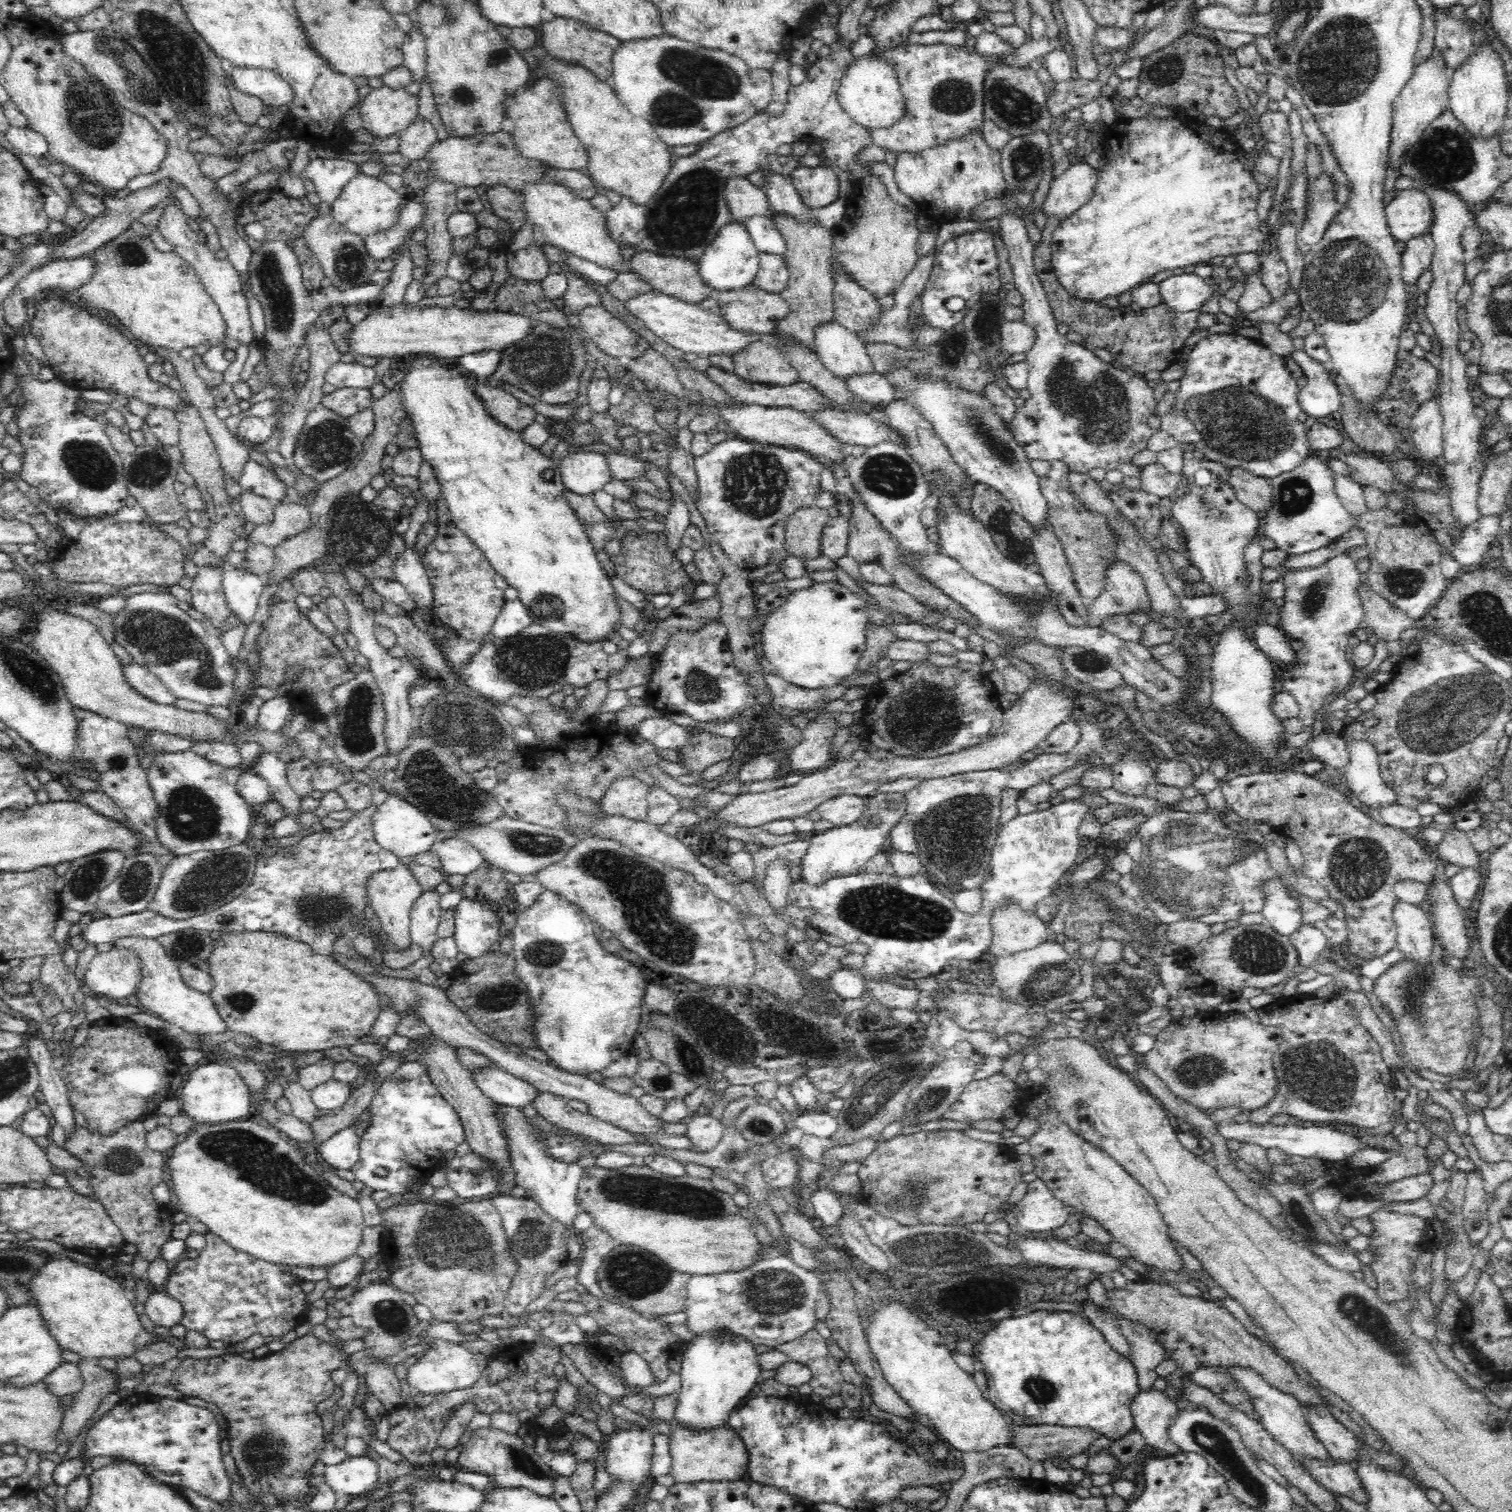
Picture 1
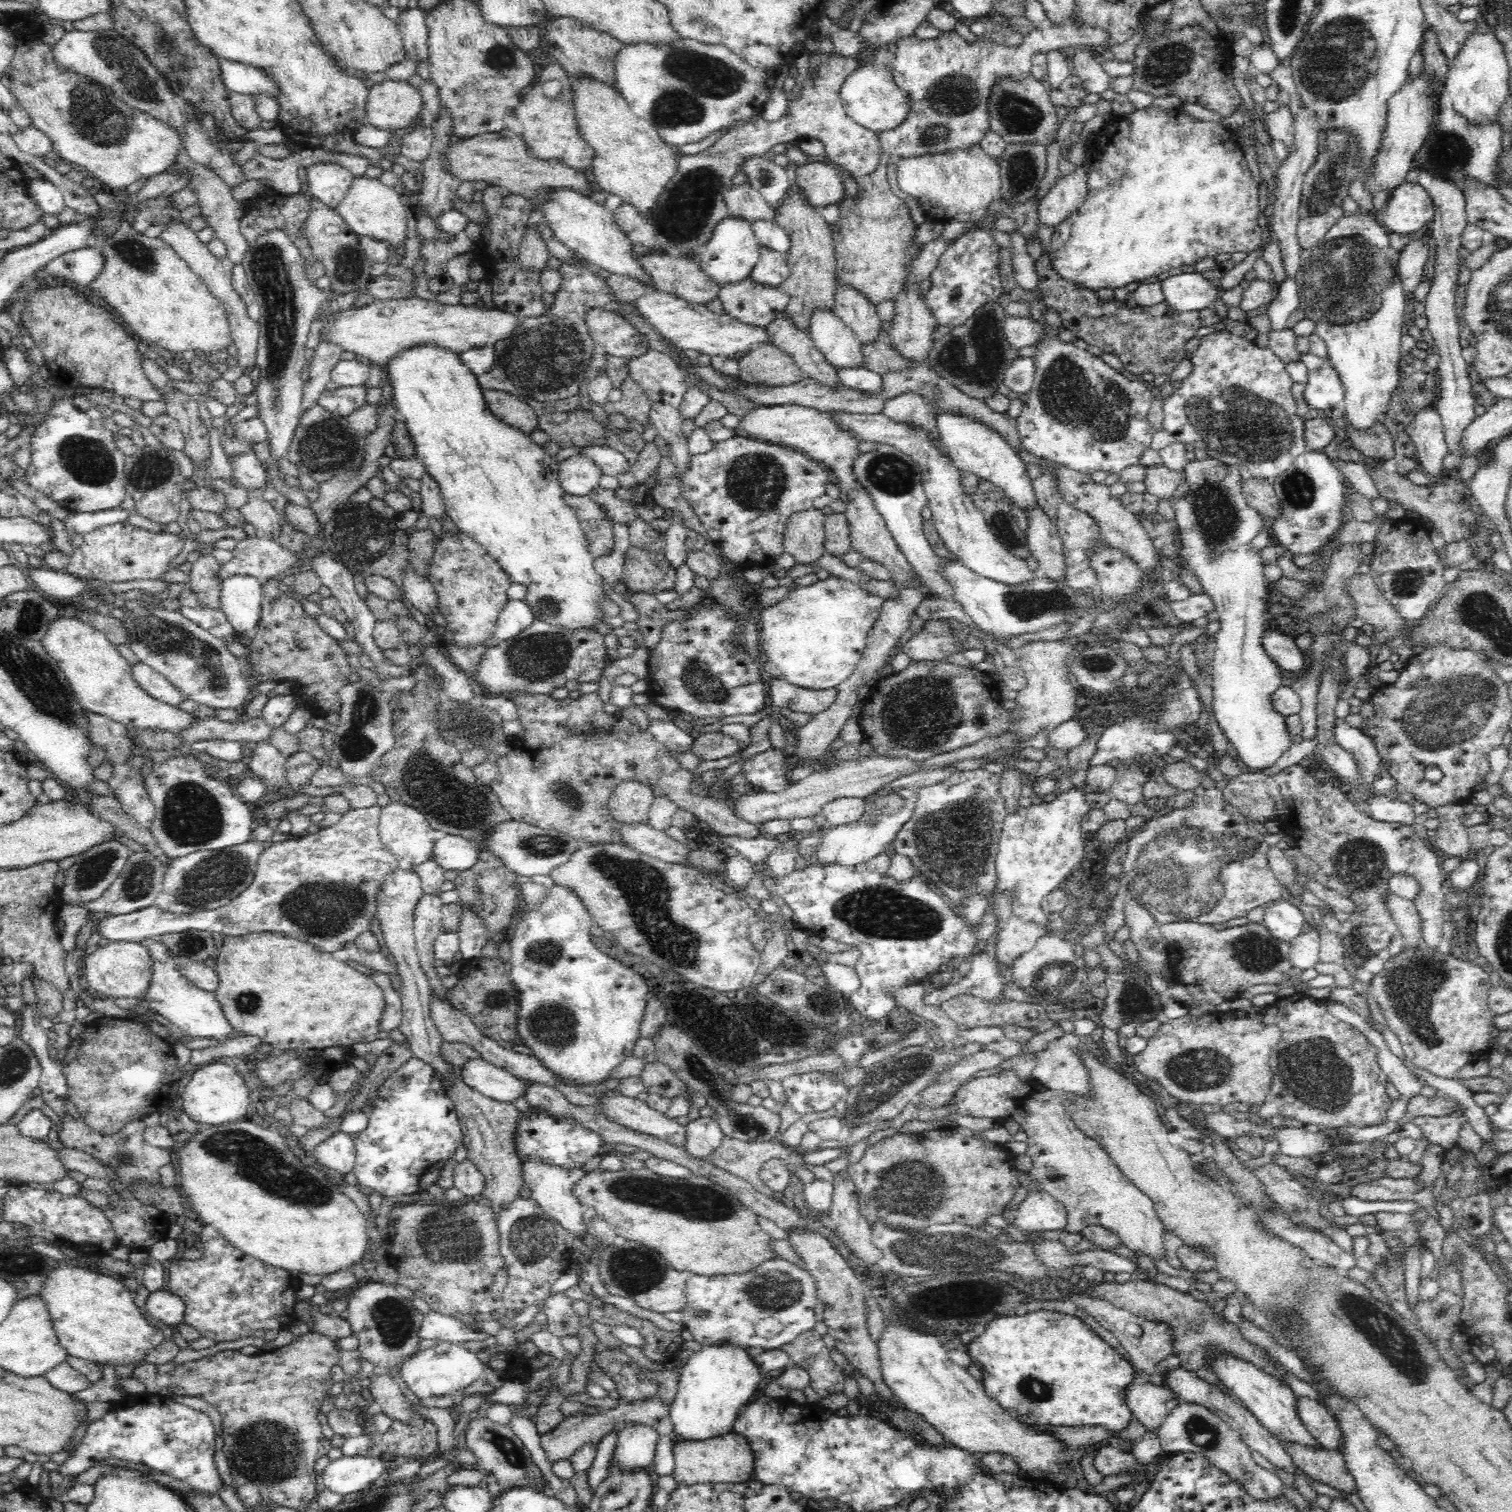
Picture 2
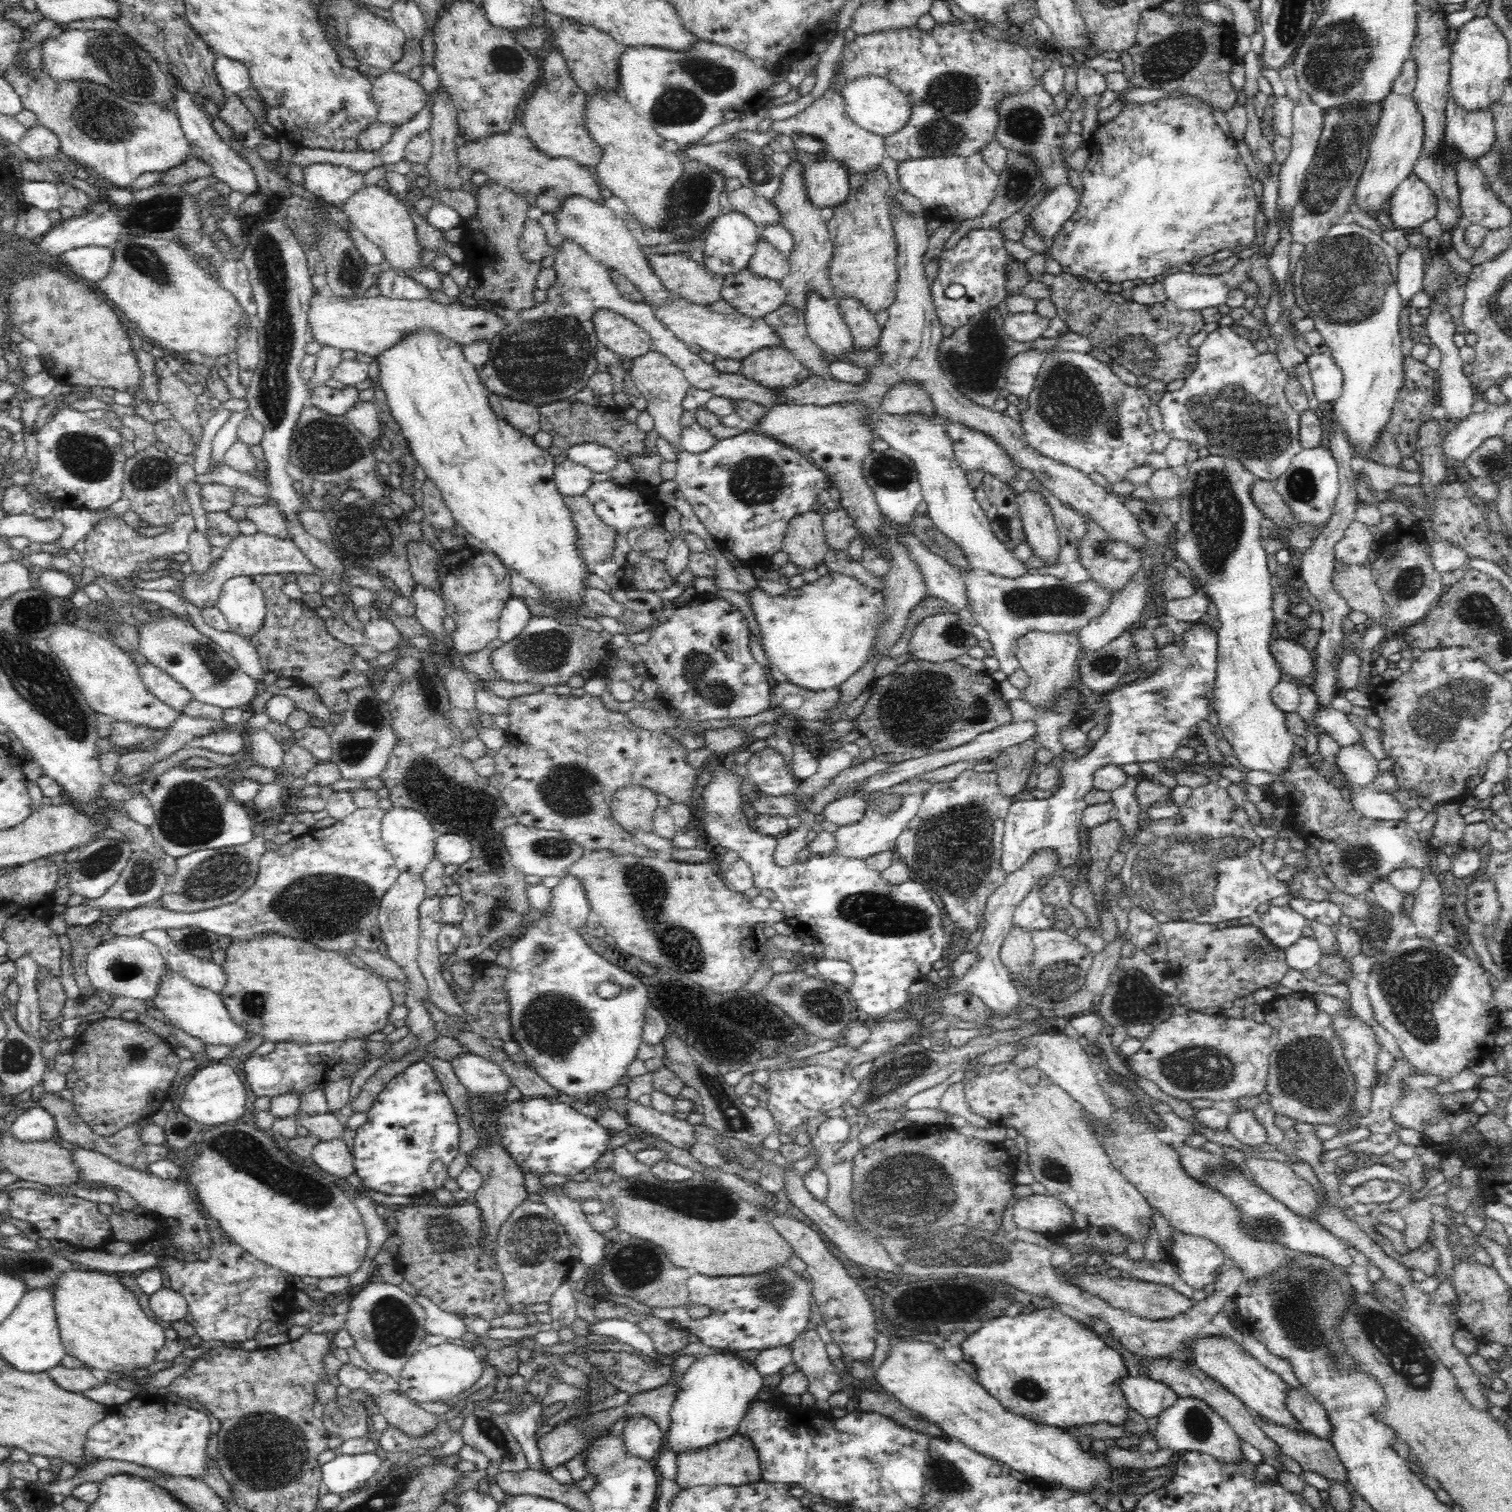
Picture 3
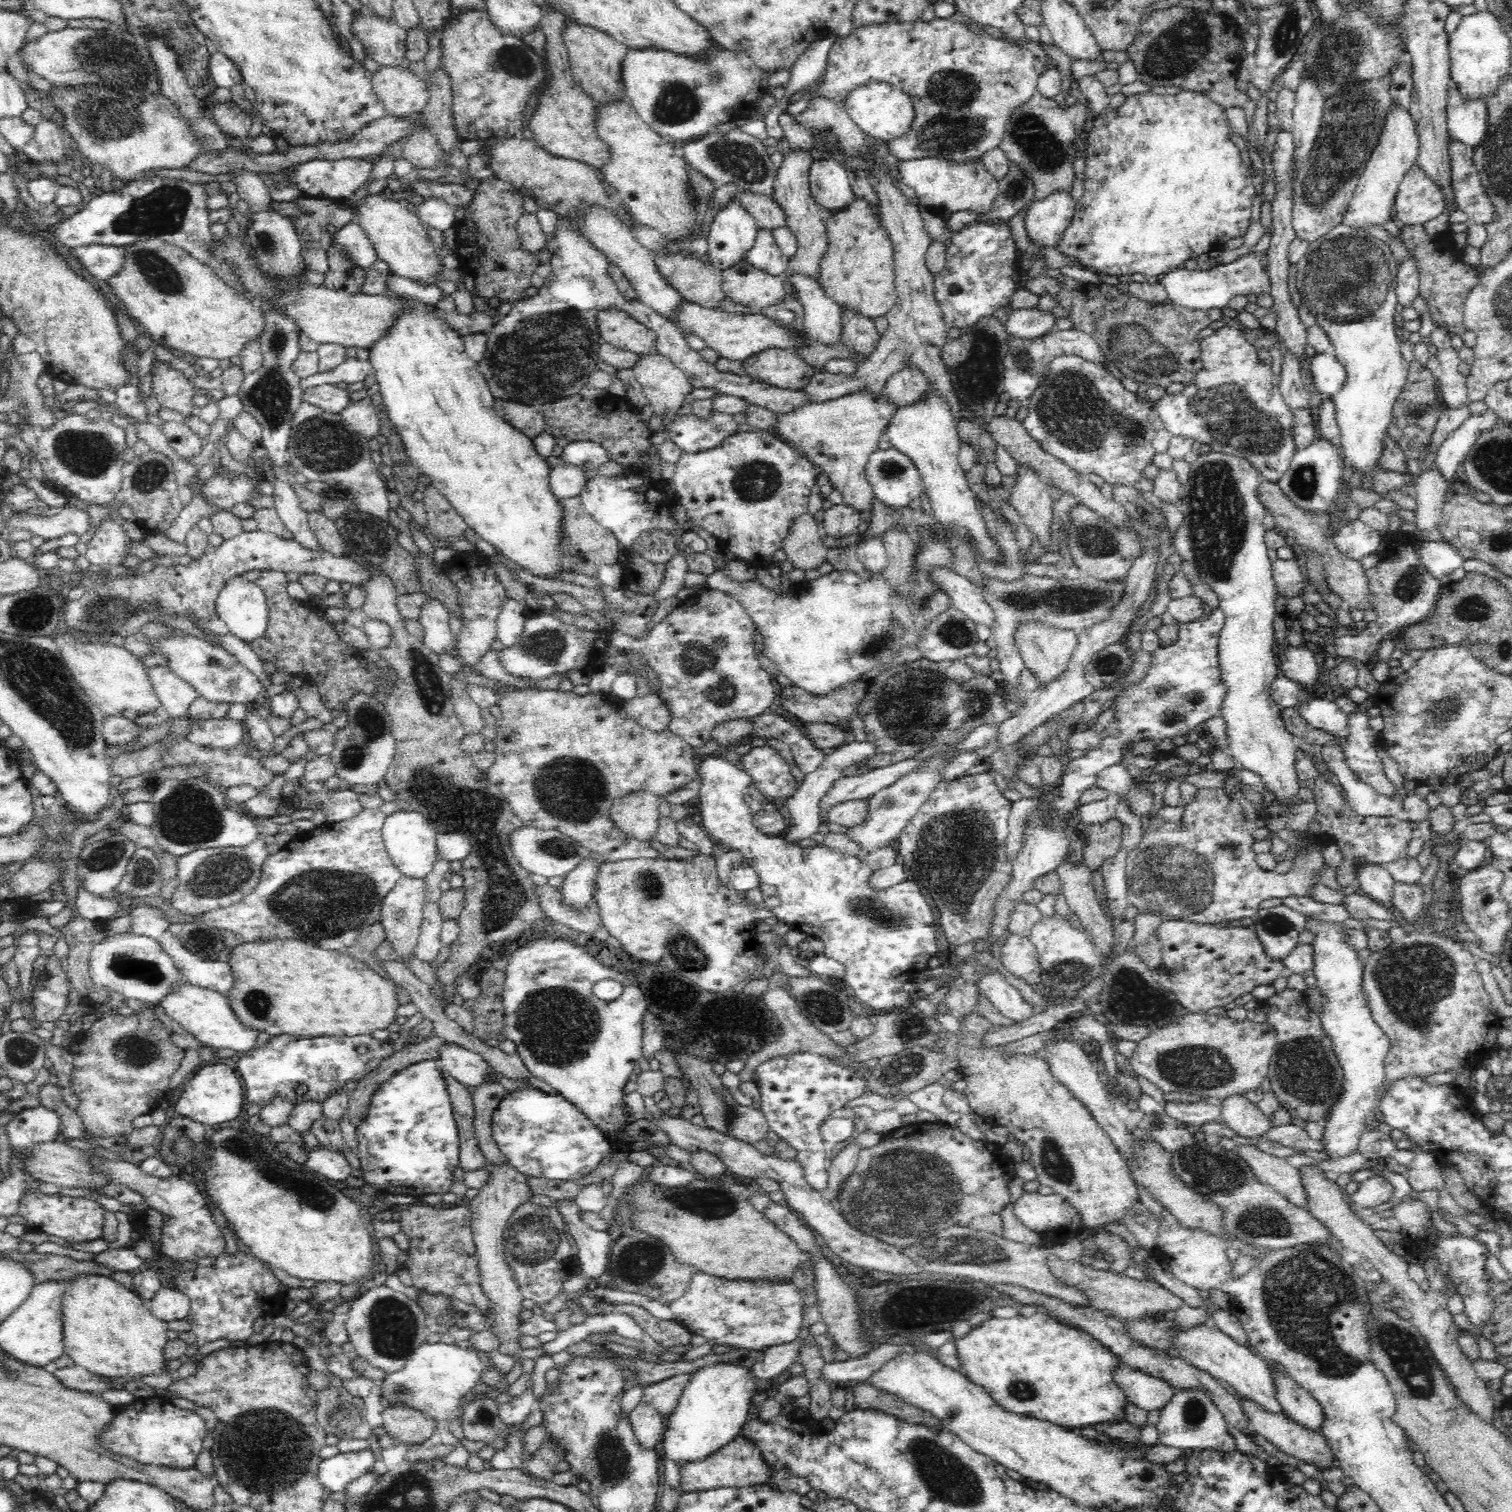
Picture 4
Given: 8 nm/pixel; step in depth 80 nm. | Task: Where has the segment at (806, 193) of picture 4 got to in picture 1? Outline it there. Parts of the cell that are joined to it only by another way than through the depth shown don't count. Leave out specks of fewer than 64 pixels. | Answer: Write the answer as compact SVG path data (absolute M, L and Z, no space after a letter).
M788 213L772 214L776 228L786 239L786 252L783 255L788 265L789 281L782 289L782 300L788 304L789 312L778 323L778 334L790 337L795 344L806 345L806 348L815 350L817 326L828 321L834 321L832 262L835 262L832 245L833 230L812 223L812 220L802 223Z

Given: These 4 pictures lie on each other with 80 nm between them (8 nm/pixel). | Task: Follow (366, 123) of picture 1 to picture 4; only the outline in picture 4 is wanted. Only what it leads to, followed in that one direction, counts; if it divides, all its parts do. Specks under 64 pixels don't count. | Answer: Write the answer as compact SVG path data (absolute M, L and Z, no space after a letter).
M381 66L371 81L375 96L382 102L383 116L413 118L422 114L430 98L426 81L404 66Z

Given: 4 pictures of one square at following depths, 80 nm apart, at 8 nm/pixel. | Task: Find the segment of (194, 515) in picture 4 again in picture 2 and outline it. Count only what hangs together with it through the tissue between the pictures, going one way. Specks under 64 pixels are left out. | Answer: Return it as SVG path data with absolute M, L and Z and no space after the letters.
M128 522L96 527L83 535L84 546L74 550L74 556L66 568L66 573L84 576L92 581L100 578L106 582L128 582L128 580L156 580L170 570L168 562L178 556L184 548L186 538L172 533L154 533L134 528Z

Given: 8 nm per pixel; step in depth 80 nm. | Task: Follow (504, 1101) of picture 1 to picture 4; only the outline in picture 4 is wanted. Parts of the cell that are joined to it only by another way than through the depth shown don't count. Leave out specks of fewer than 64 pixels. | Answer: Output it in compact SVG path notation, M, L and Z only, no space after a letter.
M446 1043L440 1047L440 1058L443 1066L456 1080L466 1086L476 1086L486 1081L498 1081L495 1072L485 1058L464 1045Z

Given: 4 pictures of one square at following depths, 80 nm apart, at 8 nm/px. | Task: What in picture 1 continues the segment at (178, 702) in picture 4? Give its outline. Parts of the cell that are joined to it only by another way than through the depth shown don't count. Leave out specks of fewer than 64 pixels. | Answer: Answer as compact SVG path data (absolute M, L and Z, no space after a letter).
M128 664L122 670L126 683L146 698L167 705L174 705L174 702L177 701L177 698L172 697L170 691L162 684L162 680L146 667L138 664Z

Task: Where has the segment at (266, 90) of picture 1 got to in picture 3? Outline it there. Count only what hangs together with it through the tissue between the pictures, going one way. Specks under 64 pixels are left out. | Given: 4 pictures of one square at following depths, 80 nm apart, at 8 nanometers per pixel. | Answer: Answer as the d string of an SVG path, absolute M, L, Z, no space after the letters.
M216 55L214 72L217 74L219 85L227 97L232 94L247 93L248 89L253 87L250 70L234 59Z

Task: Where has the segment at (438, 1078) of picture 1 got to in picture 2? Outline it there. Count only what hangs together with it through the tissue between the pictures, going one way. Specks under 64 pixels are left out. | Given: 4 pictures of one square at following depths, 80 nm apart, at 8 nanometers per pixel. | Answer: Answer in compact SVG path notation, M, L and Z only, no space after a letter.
M440 1053L439 1056L440 1059L443 1060L443 1064L447 1064L449 1070L451 1070L445 1085L444 1081L442 1081L442 1075L439 1076L439 1080L442 1082L442 1090L446 1092L446 1096L450 1097L452 1104L455 1106L463 1132L463 1145L467 1149L467 1157L472 1159L485 1175L486 1186L481 1192L483 1199L489 1202L489 1205L493 1207L493 1213L498 1217L502 1206L504 1206L506 1202L516 1200L516 1198L519 1197L522 1186L524 1186L524 1181L522 1181L522 1162L520 1162L520 1157L515 1151L514 1129L519 1120L527 1119L528 1116L526 1116L526 1113L518 1111L512 1103L492 1100L484 1096L481 1092L474 1090L473 1087L470 1087L468 1083L464 1081L464 1075L462 1075L460 1066L455 1066L455 1064L450 1063L442 1053Z

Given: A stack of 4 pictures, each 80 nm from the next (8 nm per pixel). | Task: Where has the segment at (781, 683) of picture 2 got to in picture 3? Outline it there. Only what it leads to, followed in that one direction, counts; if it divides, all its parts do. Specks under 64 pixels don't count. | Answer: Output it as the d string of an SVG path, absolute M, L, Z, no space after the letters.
M789 680L774 682L772 698L770 698L770 702L773 702L778 709L792 712L806 721L826 720L828 710L832 712L838 700L840 700L838 688L812 691L800 688Z

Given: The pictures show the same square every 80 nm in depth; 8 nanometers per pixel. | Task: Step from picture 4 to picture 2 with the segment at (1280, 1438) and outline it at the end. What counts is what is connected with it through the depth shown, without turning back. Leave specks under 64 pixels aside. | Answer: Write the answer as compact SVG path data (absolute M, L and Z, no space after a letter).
M1296 1442L1283 1444L1291 1461L1309 1478L1322 1482L1346 1495L1356 1491L1356 1481L1345 1466L1340 1451L1310 1447Z

